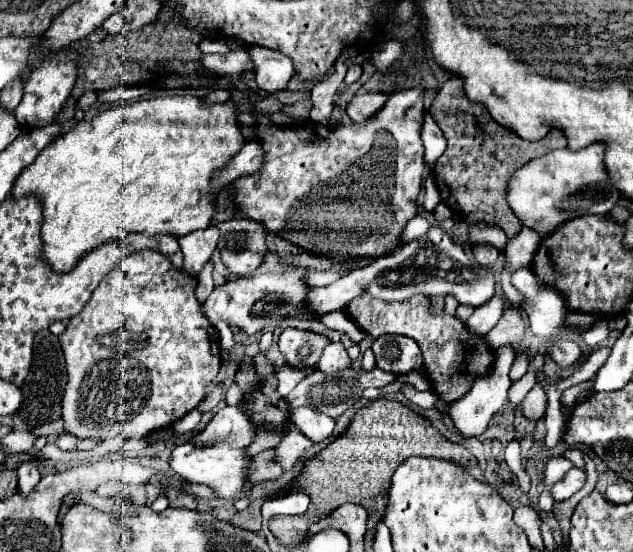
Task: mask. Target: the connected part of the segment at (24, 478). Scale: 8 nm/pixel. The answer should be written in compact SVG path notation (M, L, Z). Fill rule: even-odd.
M37 458L19 464L17 472L19 472L19 486L17 486L17 488L19 488L23 494L27 494L29 490L33 490L33 486L35 486L35 484L39 482L39 478L41 478Z

